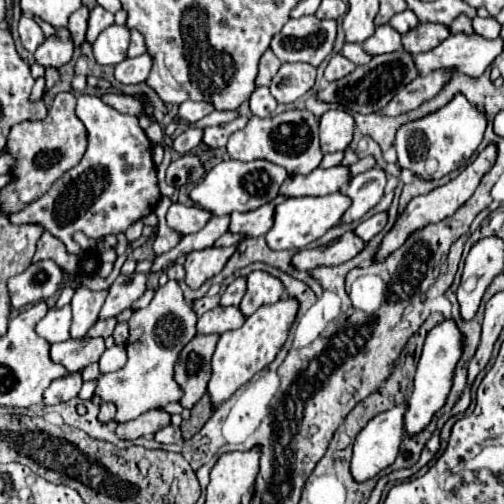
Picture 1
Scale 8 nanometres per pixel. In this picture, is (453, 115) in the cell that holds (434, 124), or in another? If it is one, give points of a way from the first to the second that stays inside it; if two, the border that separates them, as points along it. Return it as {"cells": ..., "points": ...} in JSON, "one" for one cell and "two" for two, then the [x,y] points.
{"cells":"one","points":[[443,125]]}

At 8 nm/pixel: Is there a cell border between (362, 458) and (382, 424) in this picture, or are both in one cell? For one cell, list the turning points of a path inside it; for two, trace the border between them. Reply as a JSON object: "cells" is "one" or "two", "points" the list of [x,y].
{"cells":"one","points":[[372,438]]}

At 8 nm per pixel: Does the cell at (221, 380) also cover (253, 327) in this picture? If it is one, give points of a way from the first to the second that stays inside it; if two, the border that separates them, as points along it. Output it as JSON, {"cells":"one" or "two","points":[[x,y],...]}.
{"cells":"one","points":[[239,353]]}

